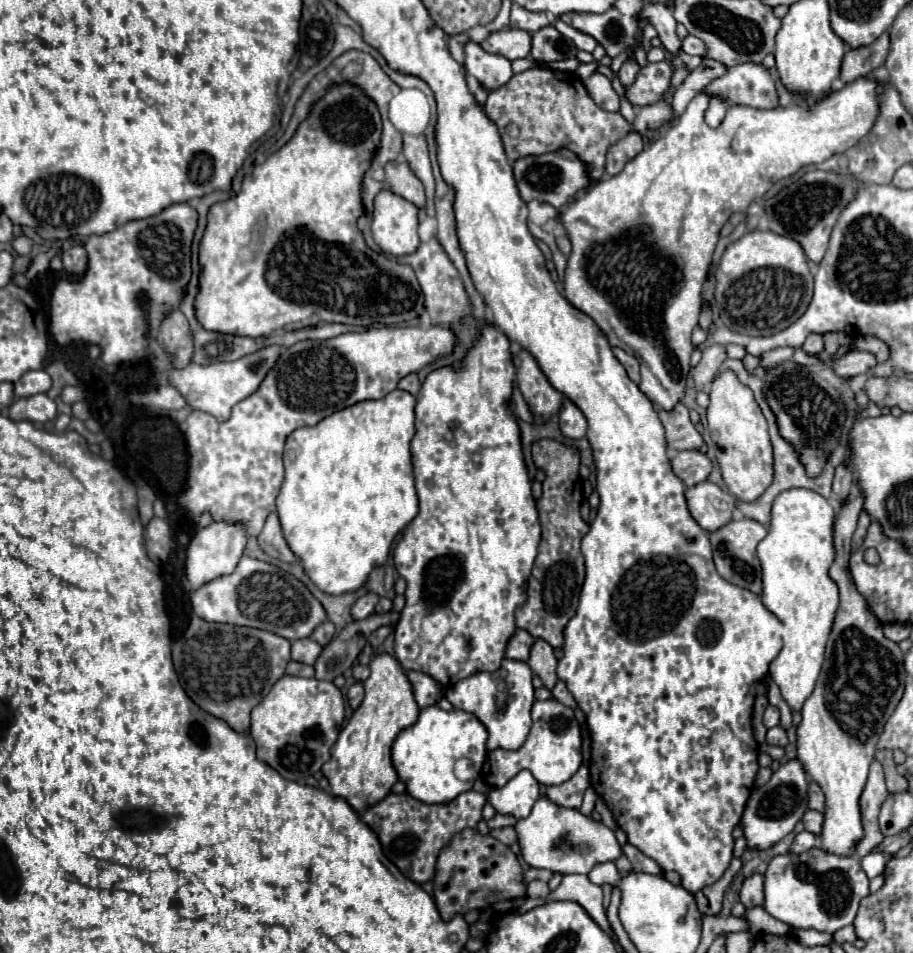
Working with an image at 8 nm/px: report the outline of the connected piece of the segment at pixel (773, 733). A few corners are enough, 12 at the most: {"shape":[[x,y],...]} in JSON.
{"shape":[[782,726],[766,732],[766,742],[772,746],[786,746],[788,738]]}

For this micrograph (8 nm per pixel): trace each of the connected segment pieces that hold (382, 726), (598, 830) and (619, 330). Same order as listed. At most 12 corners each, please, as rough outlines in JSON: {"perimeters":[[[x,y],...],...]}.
{"perimeters":[[[394,654],[372,656],[366,696],[322,766],[360,812],[398,782],[390,748],[420,712]],[[538,798],[514,826],[532,868],[588,874],[622,848],[610,828]],[[860,78],[788,108],[698,94],[558,212],[564,294],[680,402],[732,214],[852,148]]]}

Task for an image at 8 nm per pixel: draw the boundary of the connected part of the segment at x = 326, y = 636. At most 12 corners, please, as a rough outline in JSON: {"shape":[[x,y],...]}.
{"shape":[[322,622],[310,638],[326,646],[334,636],[334,624]]}

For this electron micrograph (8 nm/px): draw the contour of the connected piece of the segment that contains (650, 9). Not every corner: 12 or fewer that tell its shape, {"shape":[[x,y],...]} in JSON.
{"shape":[[644,4],[640,16],[656,28],[670,54],[678,54],[682,40],[670,4]]}

